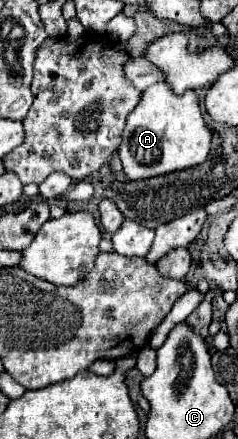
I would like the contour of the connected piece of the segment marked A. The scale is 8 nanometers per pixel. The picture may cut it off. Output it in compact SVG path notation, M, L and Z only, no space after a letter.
M154 83L142 93L140 105L126 119L118 157L126 177L130 181L138 181L204 163L210 153L210 141L212 131L202 119L196 91L186 91L182 97L178 97L170 93L166 85Z

